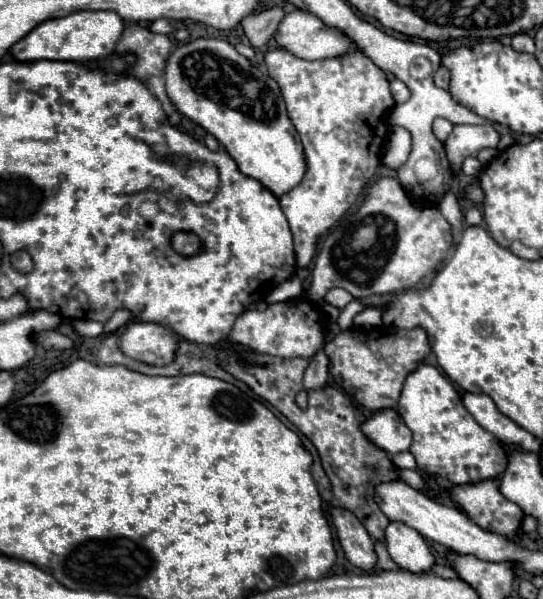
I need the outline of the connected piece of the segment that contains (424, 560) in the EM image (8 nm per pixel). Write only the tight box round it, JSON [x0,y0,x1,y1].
[386,521,434,573]

